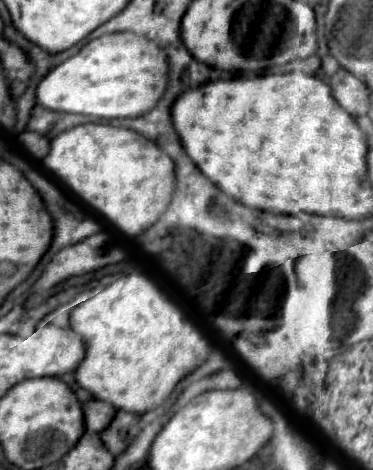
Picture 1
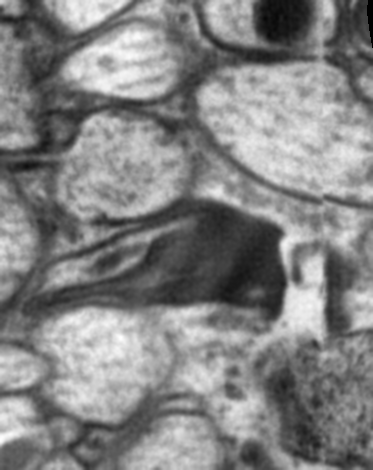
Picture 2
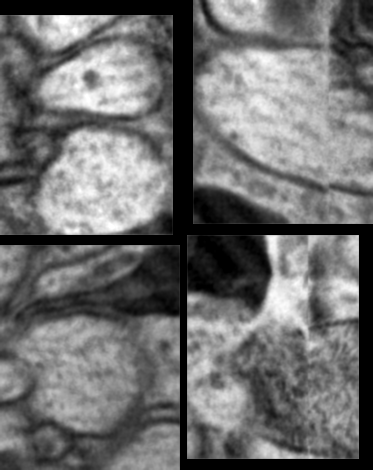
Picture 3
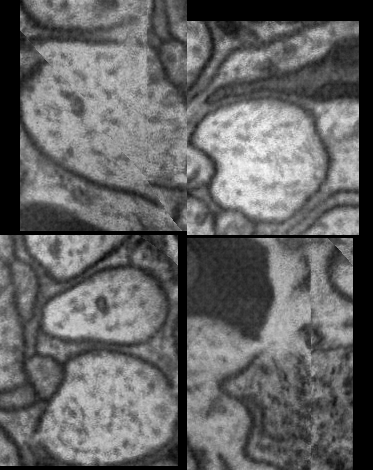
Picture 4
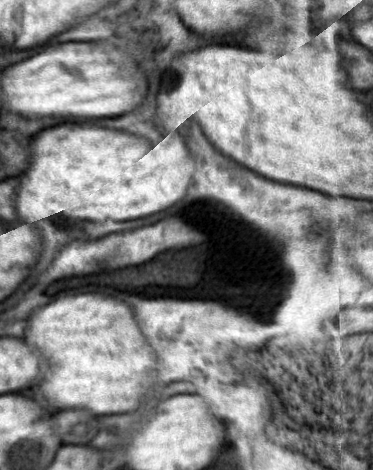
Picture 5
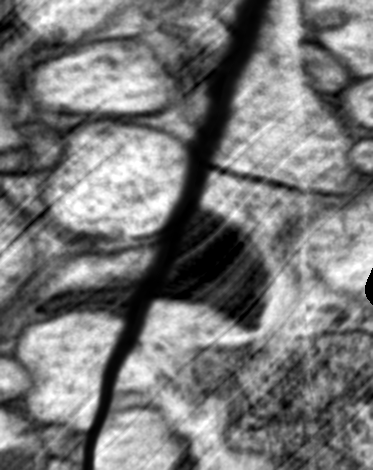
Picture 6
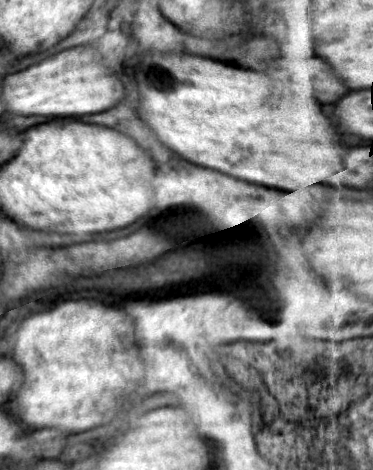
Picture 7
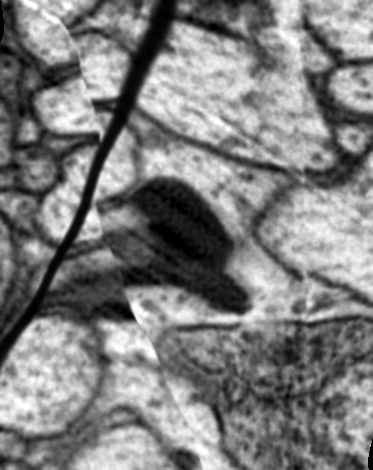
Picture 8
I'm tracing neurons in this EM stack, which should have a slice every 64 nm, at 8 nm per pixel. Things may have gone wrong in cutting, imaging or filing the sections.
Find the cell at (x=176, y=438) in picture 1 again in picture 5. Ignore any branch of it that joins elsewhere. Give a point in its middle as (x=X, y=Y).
(x=183, y=436)

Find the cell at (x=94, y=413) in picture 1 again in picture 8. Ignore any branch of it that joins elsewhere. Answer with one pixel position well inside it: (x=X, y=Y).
(x=8, y=447)

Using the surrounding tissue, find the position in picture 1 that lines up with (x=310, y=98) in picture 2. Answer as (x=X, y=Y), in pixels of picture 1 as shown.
(x=286, y=112)

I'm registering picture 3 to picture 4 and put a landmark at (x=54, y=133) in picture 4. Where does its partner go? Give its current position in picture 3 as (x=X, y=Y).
(x=218, y=117)

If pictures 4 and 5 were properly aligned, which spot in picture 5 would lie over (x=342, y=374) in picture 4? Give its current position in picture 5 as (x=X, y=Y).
(x=371, y=362)

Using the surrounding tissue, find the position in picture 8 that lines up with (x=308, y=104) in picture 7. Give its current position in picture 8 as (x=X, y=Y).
(x=300, y=76)

